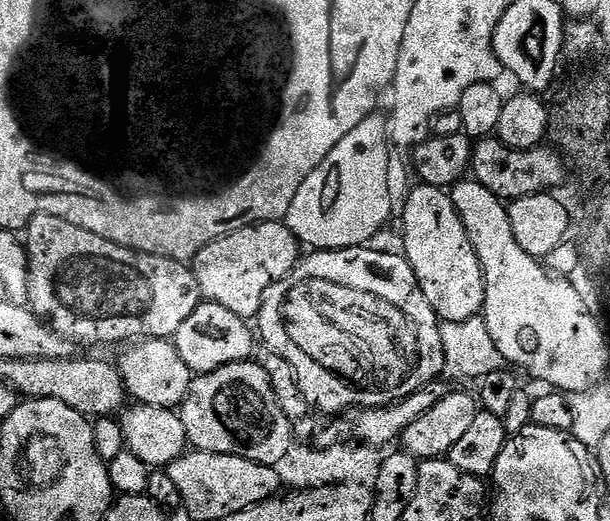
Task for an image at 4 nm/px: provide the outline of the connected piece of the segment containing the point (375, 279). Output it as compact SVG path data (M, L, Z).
M363 245L361 247L345 247L339 251L311 250L307 259L306 256L299 258L297 265L279 283L273 283L266 290L266 299L262 303L262 308L258 310L256 331L261 342L263 339L269 350L274 351L280 357L284 357L284 361L288 361L288 365L292 365L300 389L315 412L321 413L323 411L326 415L339 414L338 416L341 416L351 409L387 407L393 403L398 403L402 399L407 399L409 395L416 393L416 389L426 387L443 374L446 358L444 357L440 320L432 309L432 305L428 305L428 297L424 297L424 293L416 281L416 273L412 269L412 265L406 259L405 254L397 253L398 255L393 255L390 251L373 251L372 248L373 246Z

